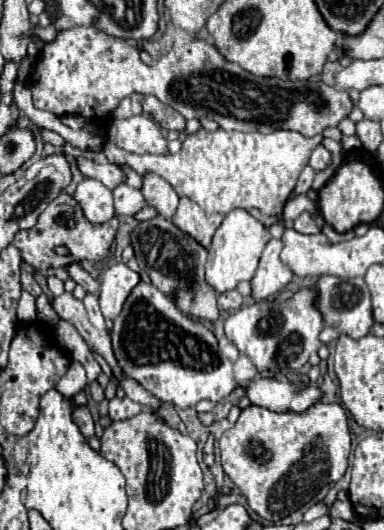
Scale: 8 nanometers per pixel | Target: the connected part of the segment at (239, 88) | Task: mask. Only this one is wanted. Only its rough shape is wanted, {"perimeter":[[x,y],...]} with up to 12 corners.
{"perimeter":[[60,30],[34,106],[104,120],[132,92],[224,130],[318,136],[350,116],[320,80],[258,78],[206,40],[152,66],[135,40]]}

